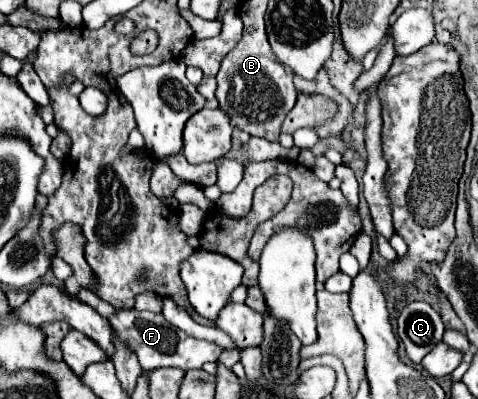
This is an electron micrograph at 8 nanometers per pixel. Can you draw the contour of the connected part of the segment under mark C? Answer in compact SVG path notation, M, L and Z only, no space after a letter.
M409 302L399 314L397 334L413 362L421 362L441 342L443 332L441 314L427 302Z

